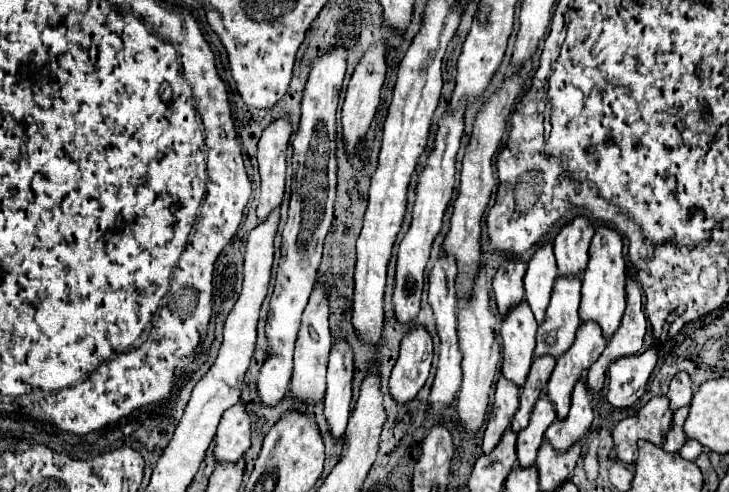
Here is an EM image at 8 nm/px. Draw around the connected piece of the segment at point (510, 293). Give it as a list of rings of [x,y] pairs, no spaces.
[[[506,260],[500,264],[492,282],[500,314],[506,314],[508,308],[516,306],[524,298],[524,272],[526,264],[522,260]]]

